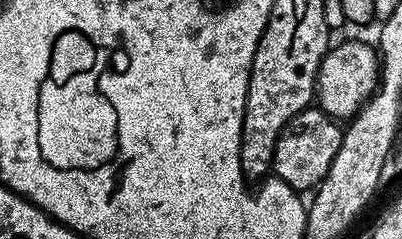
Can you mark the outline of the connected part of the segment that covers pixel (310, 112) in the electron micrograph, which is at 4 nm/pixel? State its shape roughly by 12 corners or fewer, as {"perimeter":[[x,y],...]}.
{"perimeter":[[320,107],[283,127],[272,172],[316,190],[335,163],[342,126]]}

